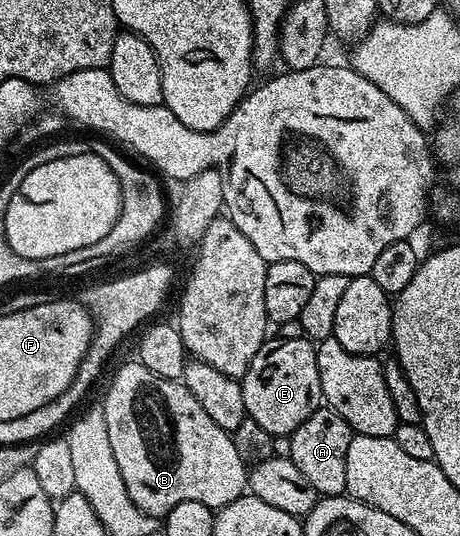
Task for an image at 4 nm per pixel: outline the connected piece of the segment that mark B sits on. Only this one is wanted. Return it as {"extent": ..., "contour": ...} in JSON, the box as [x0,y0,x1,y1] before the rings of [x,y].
{"extent":[102,361,249,517],"contour":[[[138,361],[124,363],[117,369],[102,406],[106,413],[106,430],[110,432],[110,450],[114,453],[114,461],[118,461],[126,493],[140,511],[153,517],[163,517],[174,509],[174,505],[182,505],[182,501],[202,501],[202,505],[219,509],[245,494],[249,468],[242,457],[238,457],[231,434],[223,431],[206,414],[206,409],[194,401],[183,382],[158,377]]]}

